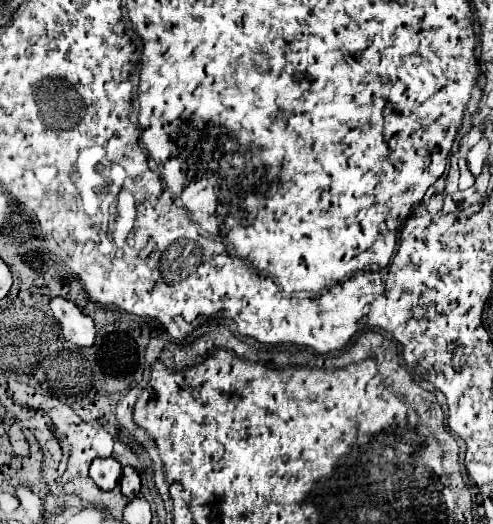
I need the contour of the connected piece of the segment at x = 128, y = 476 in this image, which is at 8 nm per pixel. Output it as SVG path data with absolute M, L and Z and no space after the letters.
M125 466L125 468L123 468L123 476L121 476L121 480L119 480L119 488L121 488L121 492L123 492L129 500L133 500L133 498L139 494L139 488L141 488L139 472L137 472L135 468L131 468L131 466Z

